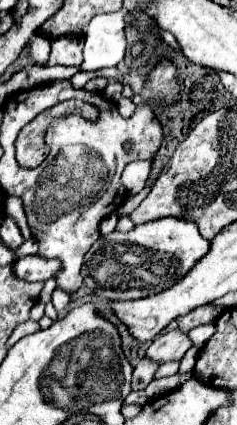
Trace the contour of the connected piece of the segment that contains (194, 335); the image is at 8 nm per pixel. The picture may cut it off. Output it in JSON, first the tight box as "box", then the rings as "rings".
{"box":[187,324,215,348],"rings":[[[205,324],[205,326],[199,326],[199,328],[189,330],[189,332],[187,332],[187,338],[191,340],[191,344],[193,344],[195,348],[201,348],[201,346],[211,338],[213,332],[215,332],[215,326],[213,326],[213,324]]]}

